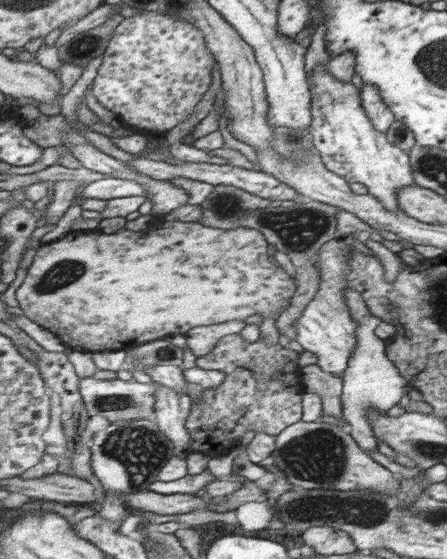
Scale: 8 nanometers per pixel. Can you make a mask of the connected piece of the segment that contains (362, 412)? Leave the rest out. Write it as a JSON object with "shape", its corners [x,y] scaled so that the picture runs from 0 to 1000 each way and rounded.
{"shape":[[[772,519],[770,533],[787,567],[796,569],[796,623],[781,637],[779,657],[765,667],[765,742],[776,753],[785,780],[817,807],[843,805],[843,784],[830,753],[821,750],[828,728],[861,741],[884,723],[893,721],[919,696],[928,694],[911,680],[911,671],[893,660],[890,651],[866,633],[866,612],[843,603],[841,589],[857,574],[839,571],[821,551],[805,522]]]}

